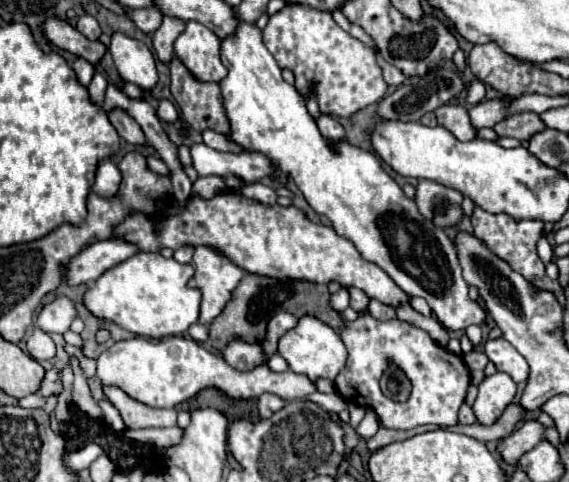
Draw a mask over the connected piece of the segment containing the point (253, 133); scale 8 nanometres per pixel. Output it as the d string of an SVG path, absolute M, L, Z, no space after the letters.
M239 22L235 36L221 42L221 62L227 66L227 76L219 82L223 108L231 124L227 140L239 144L245 152L261 152L273 166L289 174L317 214L325 214L333 228L351 240L365 260L381 266L407 294L425 298L447 330L465 330L469 324L481 326L485 310L467 296L467 284L461 278L461 266L451 238L419 212L415 200L405 198L399 184L381 168L373 152L361 150L347 140L333 142L323 138L313 116L307 112L307 98L281 78L281 68L261 42L261 30L255 24Z

